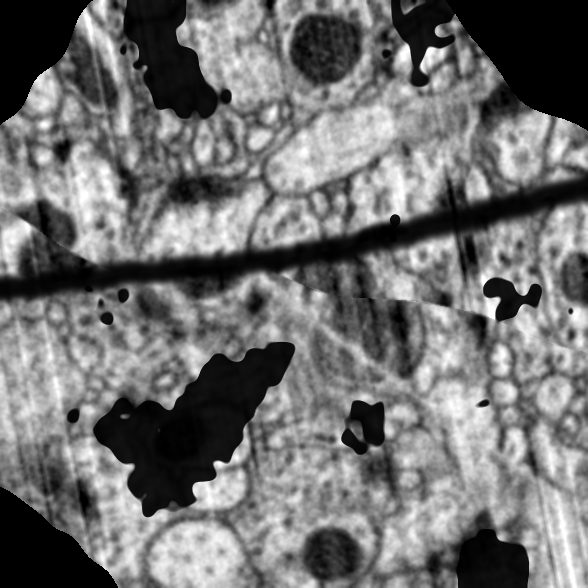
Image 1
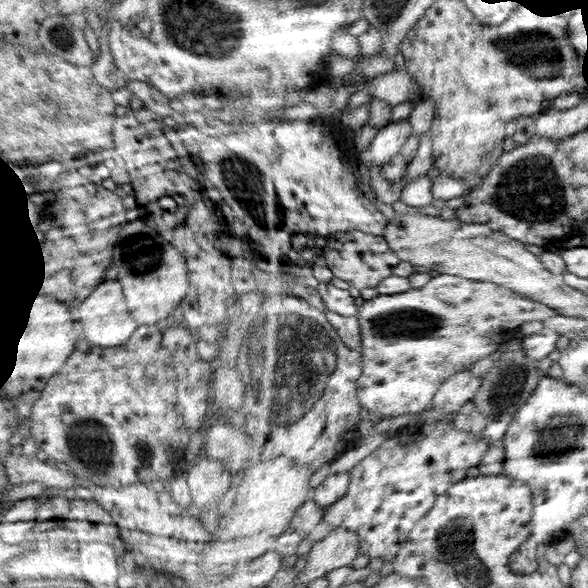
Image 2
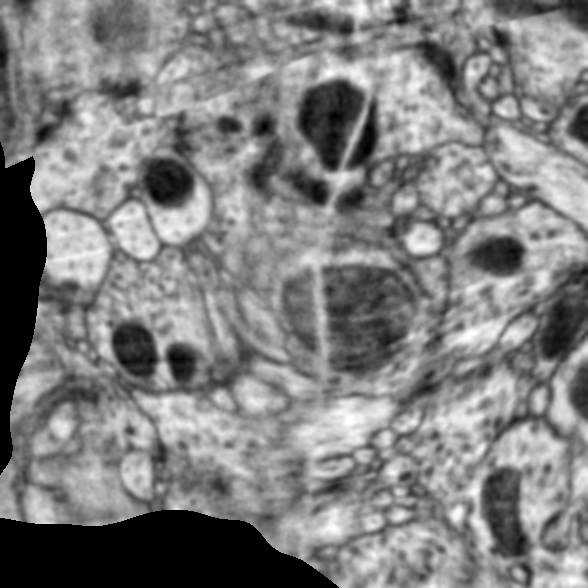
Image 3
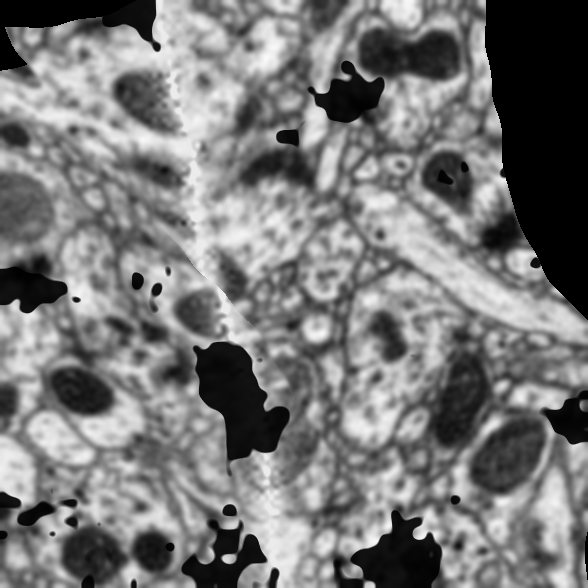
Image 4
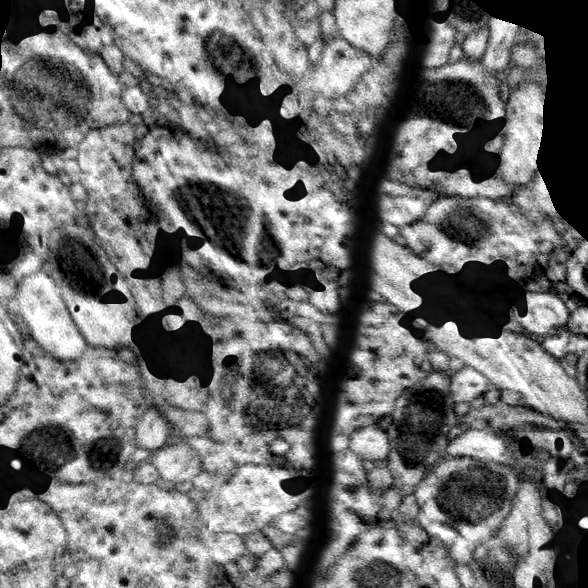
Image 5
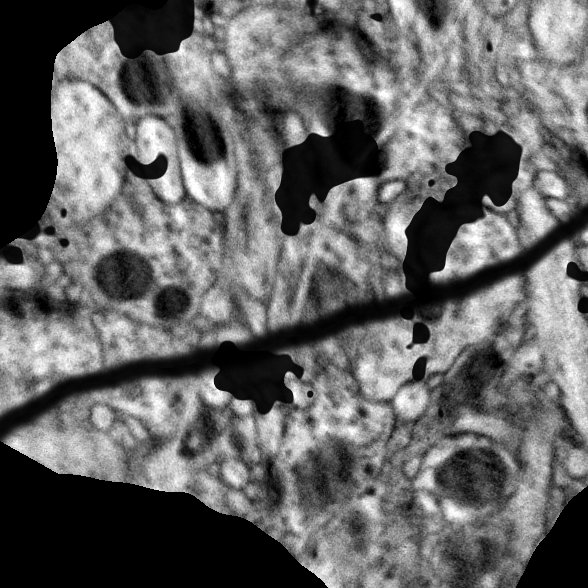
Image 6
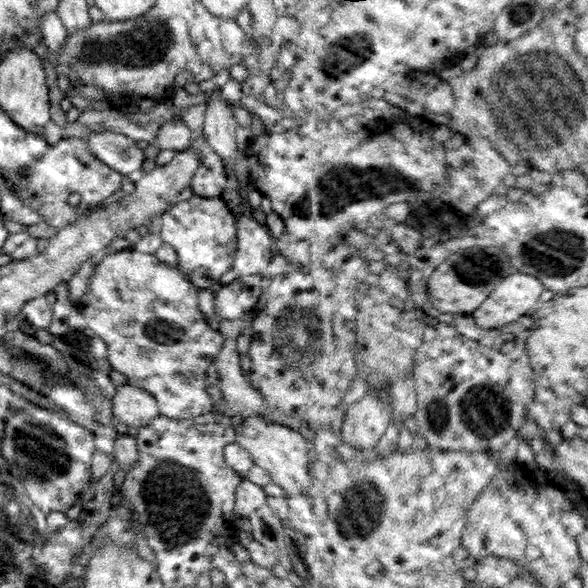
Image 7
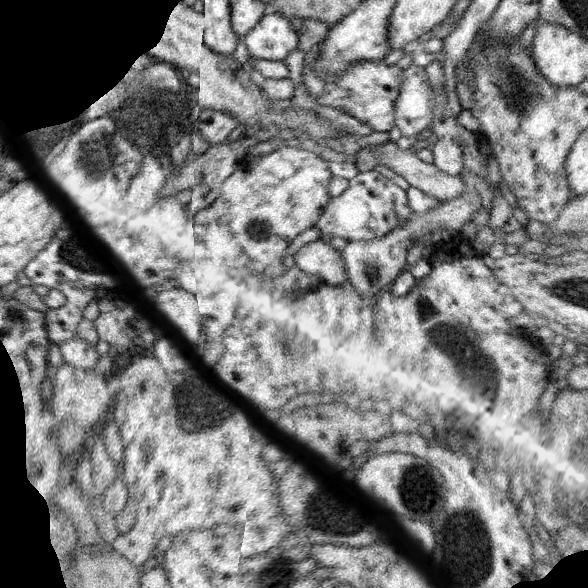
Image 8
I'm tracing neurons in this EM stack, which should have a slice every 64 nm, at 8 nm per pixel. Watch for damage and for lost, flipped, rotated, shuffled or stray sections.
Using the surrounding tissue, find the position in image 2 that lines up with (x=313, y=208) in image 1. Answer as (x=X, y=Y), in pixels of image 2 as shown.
(x=393, y=268)

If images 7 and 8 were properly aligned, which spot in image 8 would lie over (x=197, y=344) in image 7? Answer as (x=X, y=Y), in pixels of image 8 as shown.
(x=262, y=256)

